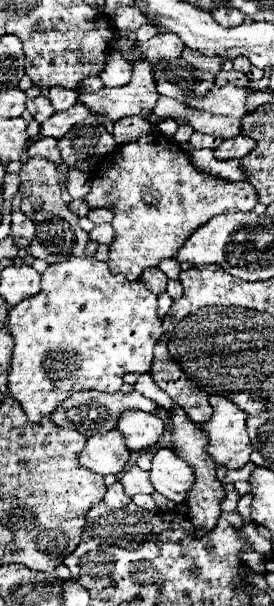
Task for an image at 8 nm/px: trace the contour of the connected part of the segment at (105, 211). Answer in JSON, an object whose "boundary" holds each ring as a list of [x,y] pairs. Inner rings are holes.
{"boundary":[[[93,208],[93,210],[89,210],[87,216],[95,224],[103,224],[103,222],[111,222],[113,220],[113,212],[109,208]]]}

